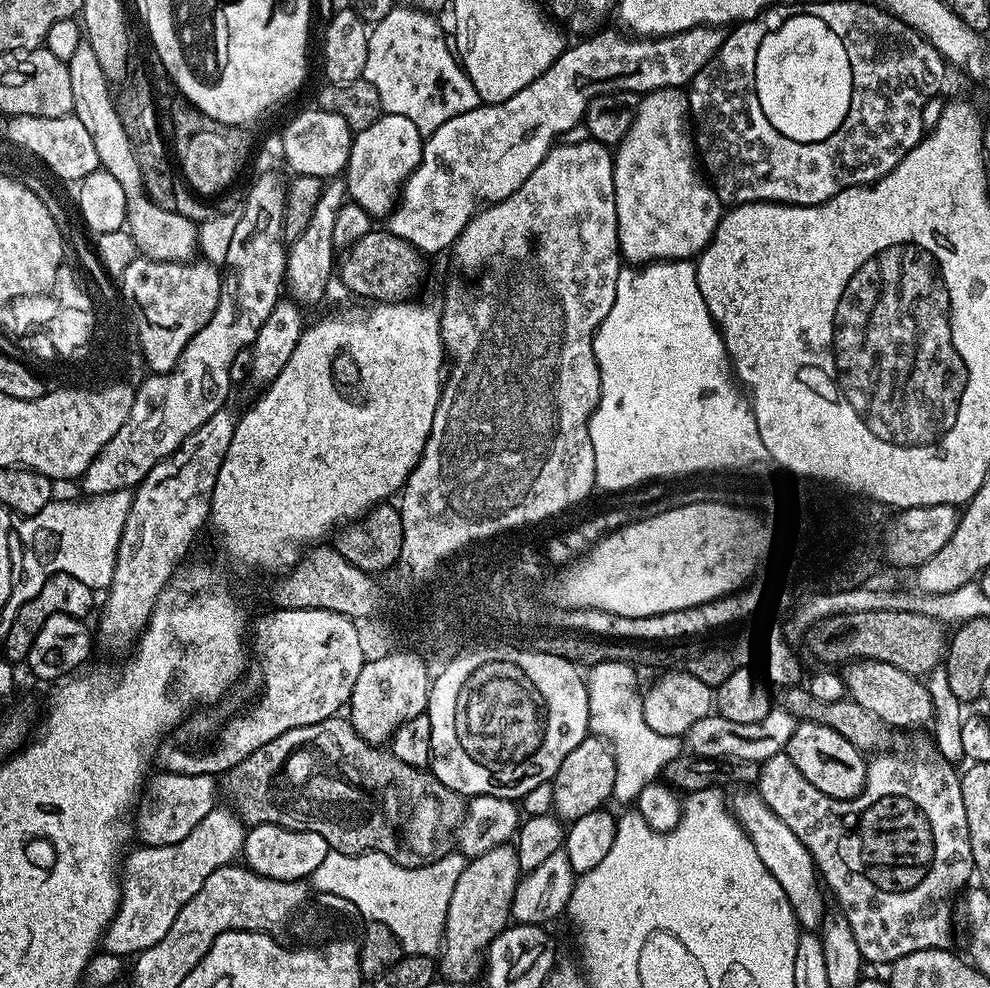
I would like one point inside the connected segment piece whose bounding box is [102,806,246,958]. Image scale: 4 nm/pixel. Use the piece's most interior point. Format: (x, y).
(156, 882)

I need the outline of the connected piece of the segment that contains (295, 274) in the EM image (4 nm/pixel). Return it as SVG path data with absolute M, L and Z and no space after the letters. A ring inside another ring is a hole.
M332 178L321 187L318 204L314 206L314 214L310 217L310 226L297 240L287 245L288 261L284 278L287 291L294 297L297 304L307 306L316 304L328 292L328 283L334 280L334 260L332 251L337 251L338 245L334 242L334 221L338 218L338 210L349 199L348 186L343 179Z

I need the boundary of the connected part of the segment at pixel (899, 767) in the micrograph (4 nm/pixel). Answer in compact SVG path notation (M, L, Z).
M787 751L774 754L773 757L761 763L758 783L762 802L766 802L766 806L770 806L770 810L774 810L774 814L778 814L778 818L782 818L786 822L786 826L790 826L790 830L794 830L794 834L798 834L798 842L802 842L802 846L808 848L812 861L816 864L816 871L822 877L827 891L829 893L832 891L836 895L836 900L840 903L839 911L846 918L846 922L850 922L850 930L854 930L854 942L858 942L858 950L864 955L865 961L869 965L884 964L884 966L891 965L892 961L902 958L906 954L914 954L918 950L945 947L949 943L947 940L952 936L952 908L948 905L948 899L955 892L963 893L969 887L968 879L971 876L973 879L974 876L972 847L968 841L966 802L962 802L961 773L955 772L957 769L951 763L947 763L935 755L932 755L933 757L916 756L913 760L908 756L890 755L876 754L867 761L868 778L862 791L852 800L830 798L826 794L822 794L822 790L810 786L810 782L806 782L806 778L802 778L802 770L798 770L798 766L794 766L794 762L788 757Z

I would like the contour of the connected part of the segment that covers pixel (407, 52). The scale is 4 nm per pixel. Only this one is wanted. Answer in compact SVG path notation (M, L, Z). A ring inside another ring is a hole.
M393 6L390 14L369 31L362 74L377 90L381 109L386 114L402 114L410 119L423 136L482 102L436 19L429 12Z

